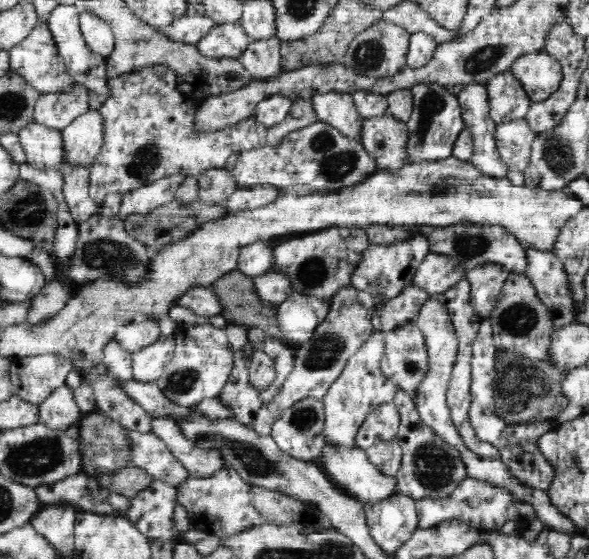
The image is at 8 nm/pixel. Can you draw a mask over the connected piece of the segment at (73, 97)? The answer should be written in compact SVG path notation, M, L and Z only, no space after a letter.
M78 84L75 91L65 95L55 95L49 93L39 96L34 103L34 112L32 121L61 131L66 125L69 125L75 117L88 110L85 103L84 91L86 88Z

